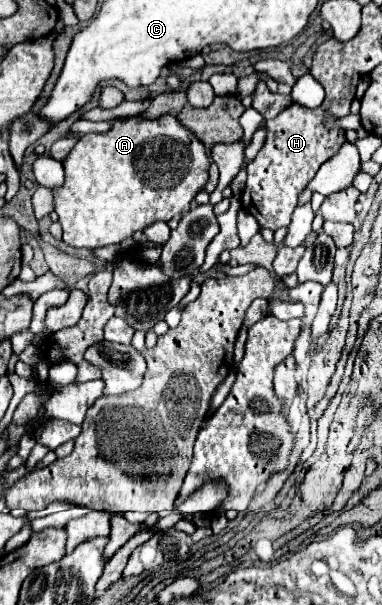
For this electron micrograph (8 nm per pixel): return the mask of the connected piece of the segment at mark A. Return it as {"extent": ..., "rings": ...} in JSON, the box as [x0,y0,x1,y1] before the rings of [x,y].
{"extent":[54,114,210,248],"rings":[[[166,114],[156,120],[130,116],[126,120],[116,120],[108,132],[80,138],[62,166],[66,180],[60,188],[54,188],[54,210],[64,228],[62,240],[68,246],[100,248],[120,244],[134,232],[144,230],[158,220],[168,222],[190,210],[190,202],[208,180],[210,156],[204,144],[200,144],[200,140],[196,140],[196,136],[192,136],[192,132],[188,132],[174,116]]]}

